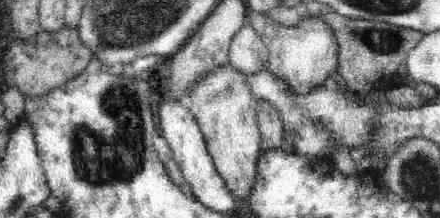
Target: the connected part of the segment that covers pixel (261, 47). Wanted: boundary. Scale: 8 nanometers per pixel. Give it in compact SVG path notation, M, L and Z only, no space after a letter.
M249 17L236 32L228 52L229 64L244 75L267 70L269 48L255 31Z

